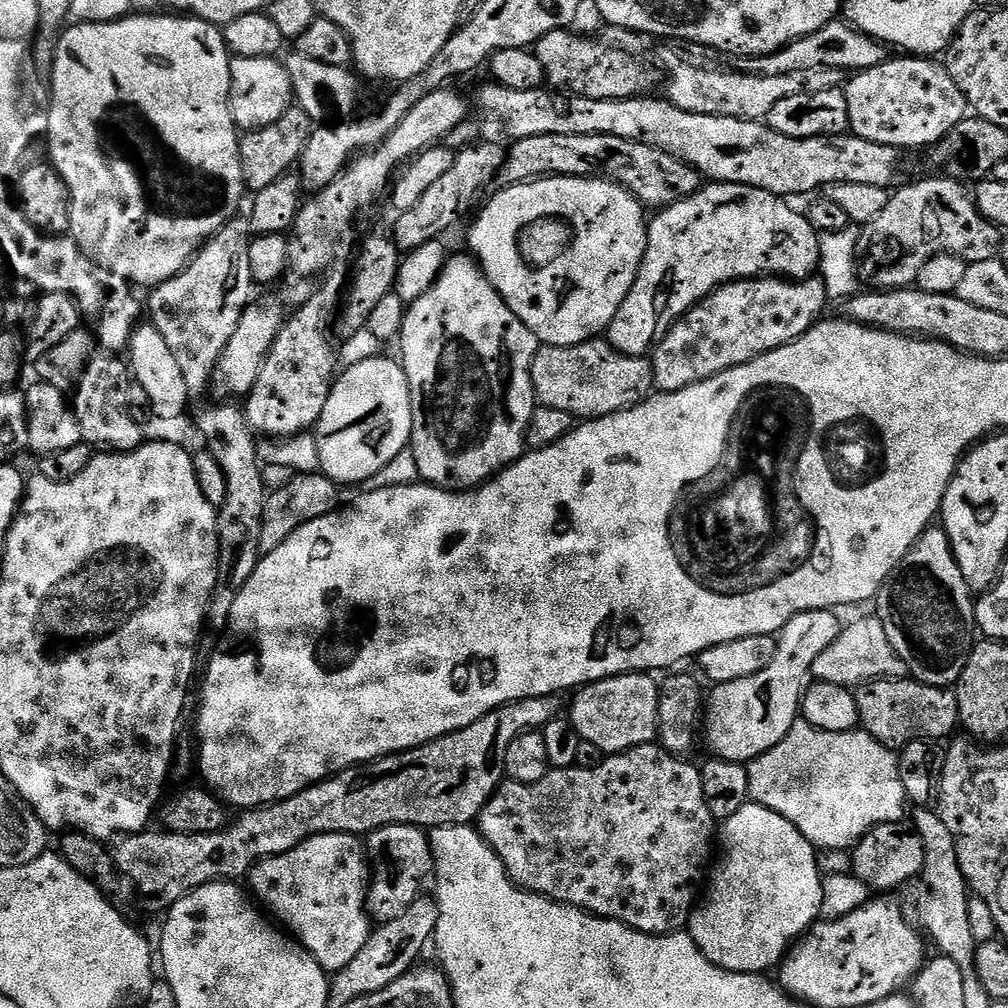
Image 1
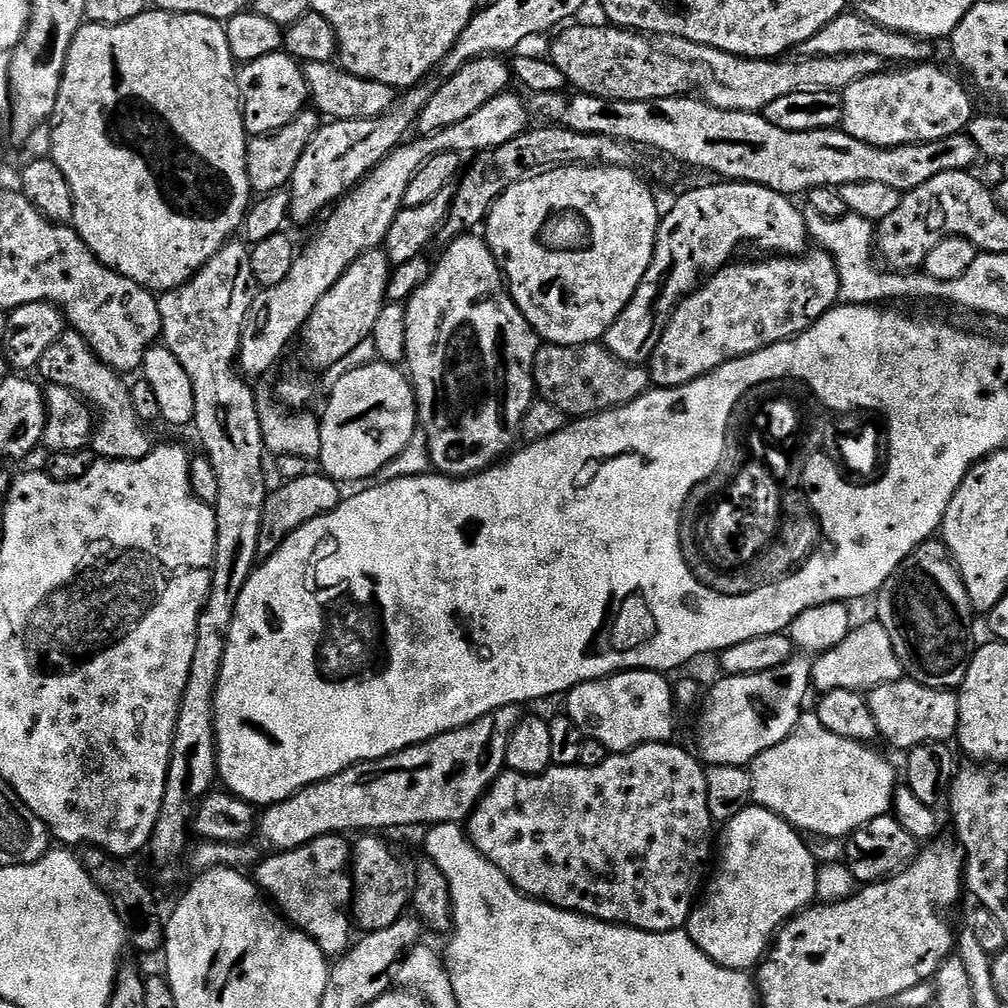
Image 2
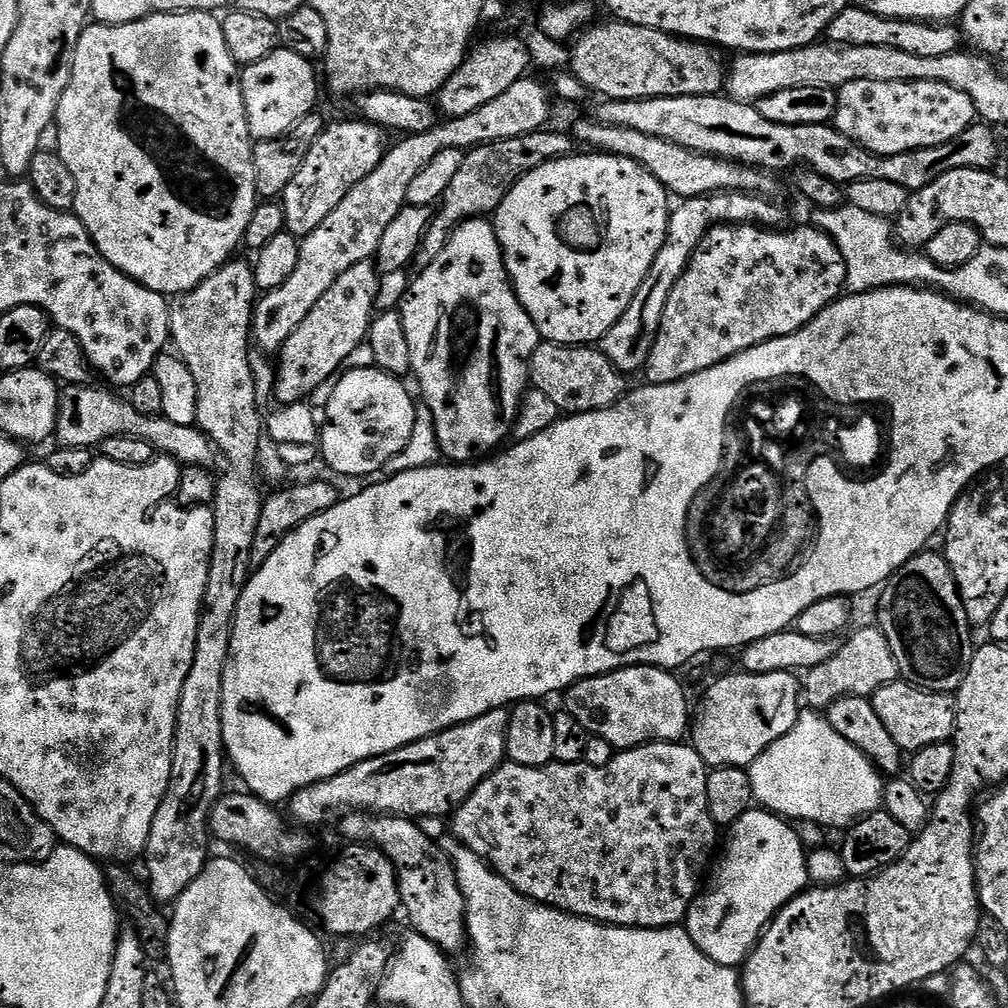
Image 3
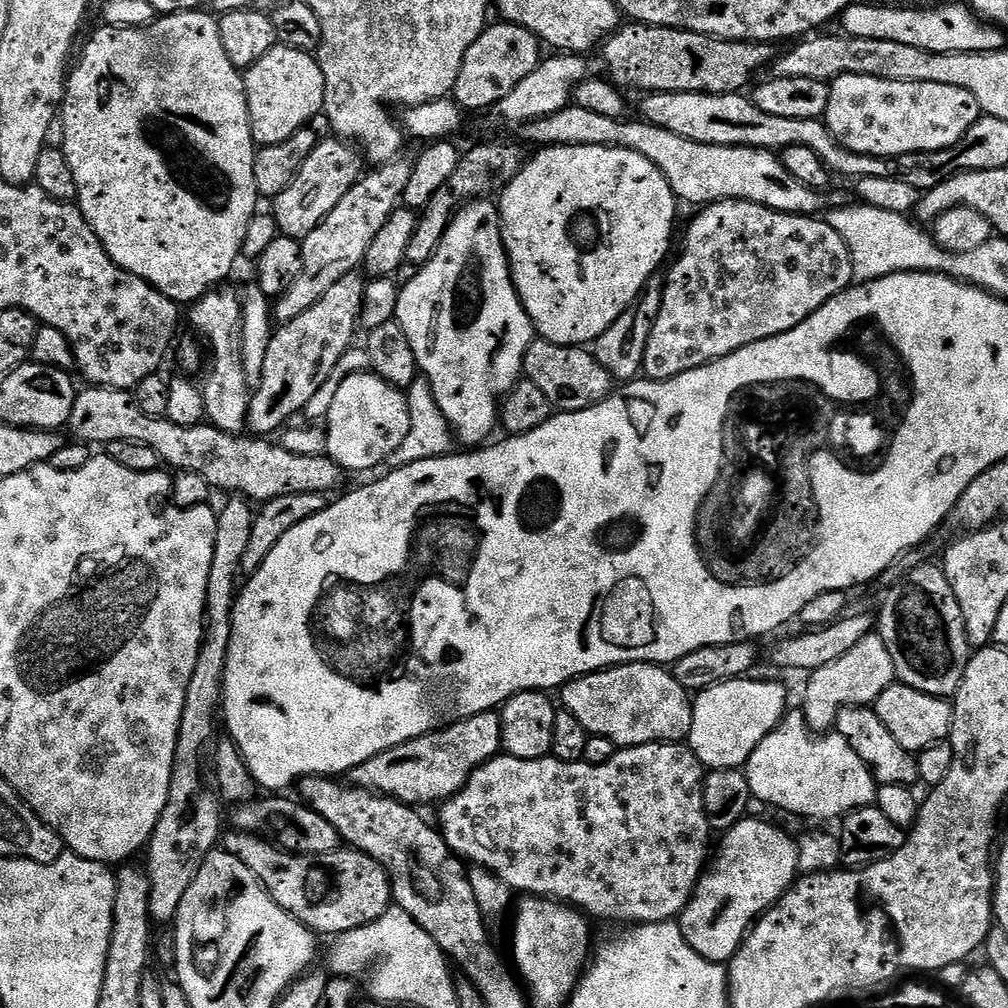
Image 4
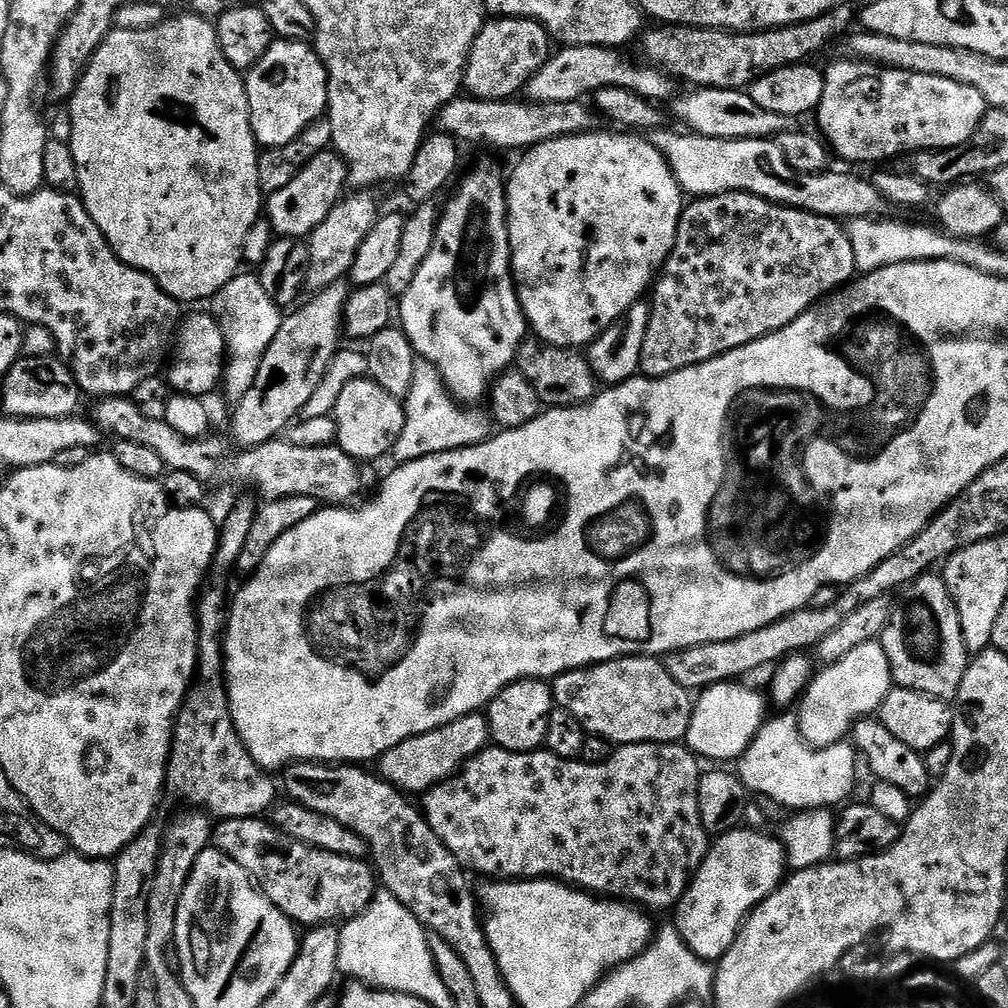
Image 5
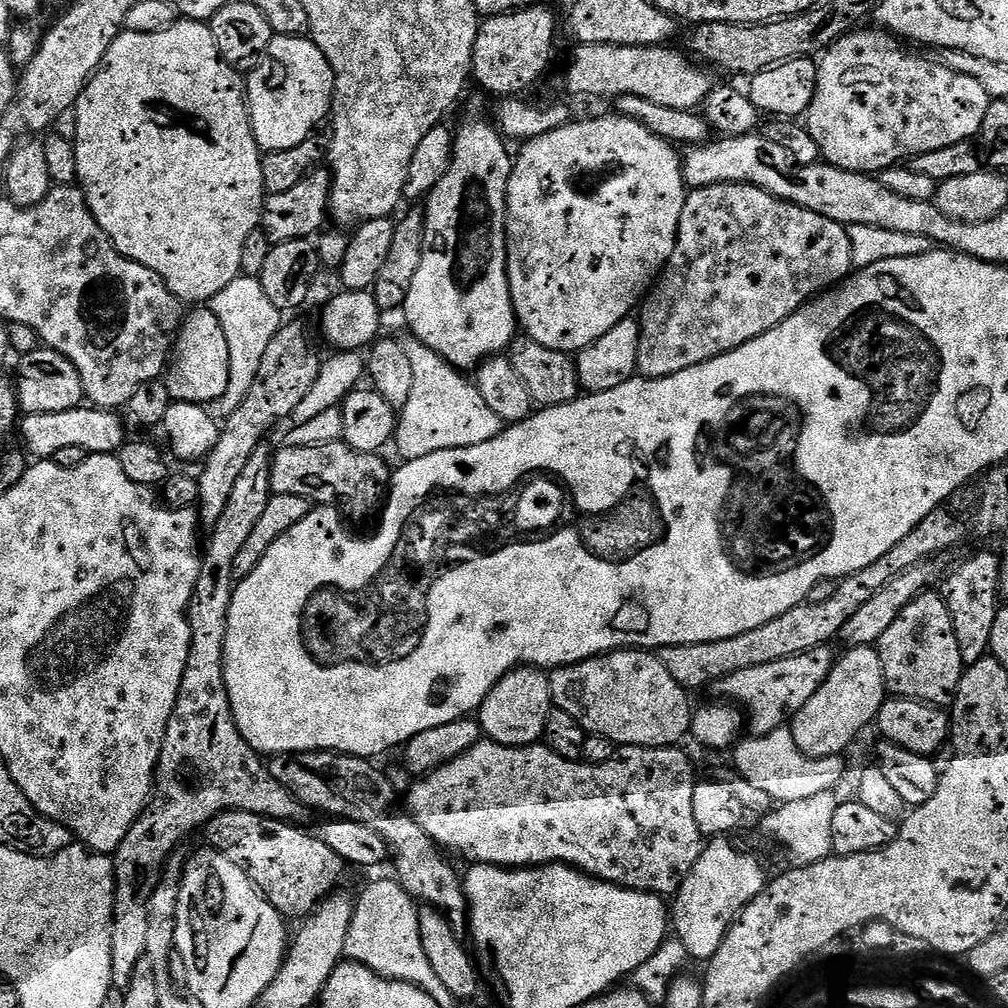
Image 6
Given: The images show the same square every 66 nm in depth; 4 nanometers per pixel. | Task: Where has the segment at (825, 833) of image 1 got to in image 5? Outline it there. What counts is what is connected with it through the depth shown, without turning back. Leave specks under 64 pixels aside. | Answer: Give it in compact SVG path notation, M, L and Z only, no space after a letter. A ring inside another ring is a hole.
M776 715L780 716L773 720L772 717L765 719L738 761L738 775L749 793L774 798L774 802L790 810L832 810L835 804L843 805L856 788L858 753L855 747L851 743L841 742L829 748L812 748L802 738L800 722L795 715Z

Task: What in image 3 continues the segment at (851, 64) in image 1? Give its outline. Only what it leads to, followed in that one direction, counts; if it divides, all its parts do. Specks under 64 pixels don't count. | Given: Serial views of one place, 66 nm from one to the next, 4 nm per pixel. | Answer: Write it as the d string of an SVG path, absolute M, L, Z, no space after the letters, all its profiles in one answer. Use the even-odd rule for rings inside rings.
M855 6L844 8L842 14L838 14L834 22L830 22L826 36L834 44L894 46L894 50L907 50L910 54L919 54L921 58L942 58L942 54L955 52L962 44L961 33L951 23L886 18L877 12Z

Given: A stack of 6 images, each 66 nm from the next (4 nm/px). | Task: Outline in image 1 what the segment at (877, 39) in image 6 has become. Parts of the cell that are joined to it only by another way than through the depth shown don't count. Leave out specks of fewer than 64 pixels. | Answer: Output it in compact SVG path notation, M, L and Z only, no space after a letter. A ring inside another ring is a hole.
M911 54L903 58L889 58L884 64L855 73L843 85L850 110L850 132L882 146L927 149L939 144L958 122L965 120L970 112L968 100L958 90L958 82L954 82L947 67L939 64L939 59L917 58Z

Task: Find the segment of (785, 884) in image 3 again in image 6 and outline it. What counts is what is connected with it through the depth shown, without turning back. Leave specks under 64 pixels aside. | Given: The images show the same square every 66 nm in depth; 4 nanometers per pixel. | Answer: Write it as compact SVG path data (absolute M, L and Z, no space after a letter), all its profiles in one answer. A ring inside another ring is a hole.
M728 838L707 841L704 853L698 862L694 862L694 870L690 870L670 904L671 931L693 961L711 960L736 917L747 904L758 898L758 894L762 894L770 879L769 873L764 873L763 862L754 853L743 852L730 841Z

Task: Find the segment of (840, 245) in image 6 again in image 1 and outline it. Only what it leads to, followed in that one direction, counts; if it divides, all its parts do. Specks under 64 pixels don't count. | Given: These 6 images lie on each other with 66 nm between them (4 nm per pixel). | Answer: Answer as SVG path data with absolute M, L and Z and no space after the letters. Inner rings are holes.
M757 278L723 284L712 295L695 304L677 324L671 325L663 339L652 349L652 383L660 392L677 392L714 378L731 368L742 366L762 354L778 350L805 336L825 315L824 307L828 303L828 287L820 278L799 282L785 278Z

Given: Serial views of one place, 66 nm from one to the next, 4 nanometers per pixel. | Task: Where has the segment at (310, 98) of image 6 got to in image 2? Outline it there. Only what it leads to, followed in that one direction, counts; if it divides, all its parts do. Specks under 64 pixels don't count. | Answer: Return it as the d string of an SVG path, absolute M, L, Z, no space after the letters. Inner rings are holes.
M283 50L266 54L266 58L258 58L243 65L239 69L238 79L240 107L244 109L244 128L249 137L267 136L268 133L286 126L286 122L293 120L299 112L305 111L310 100L308 83L300 61Z

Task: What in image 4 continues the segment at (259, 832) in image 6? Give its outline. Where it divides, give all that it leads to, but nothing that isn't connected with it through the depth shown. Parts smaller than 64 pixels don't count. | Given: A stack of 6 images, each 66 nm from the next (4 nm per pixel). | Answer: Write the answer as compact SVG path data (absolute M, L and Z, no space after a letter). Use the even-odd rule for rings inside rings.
M227 831L223 851L238 858L259 879L282 910L298 919L321 937L335 938L358 926L374 922L393 903L392 880L388 871L370 854L347 846L326 855L298 856L248 832Z

